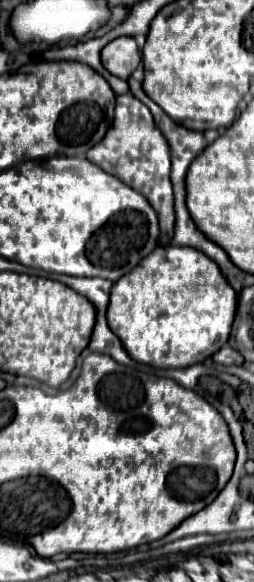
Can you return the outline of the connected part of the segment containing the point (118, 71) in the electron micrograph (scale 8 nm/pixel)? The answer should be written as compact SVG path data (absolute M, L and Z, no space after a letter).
M123 36L123 38L115 38L113 42L109 42L103 48L101 58L103 58L103 66L111 74L127 80L135 72L135 68L139 66L141 52L139 52L135 38Z

